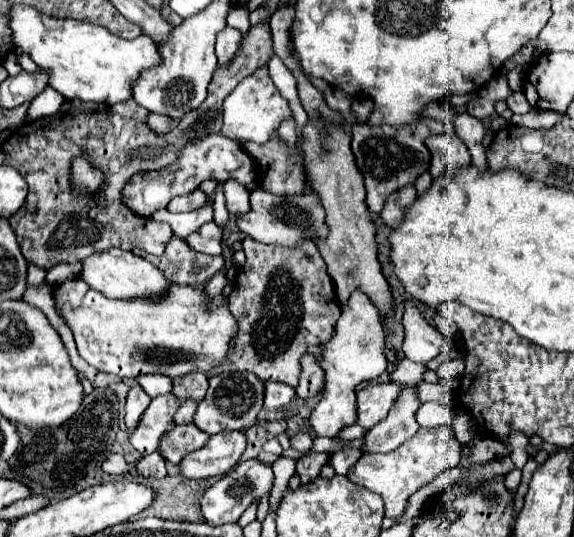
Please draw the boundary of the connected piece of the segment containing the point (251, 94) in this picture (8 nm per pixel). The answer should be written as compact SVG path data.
M260 68L254 72L254 76L248 76L242 80L224 100L224 126L222 136L232 138L240 144L254 142L254 144L266 144L272 134L280 128L284 118L292 118L292 110L288 106L288 100L280 96L274 82L268 78L268 68Z

